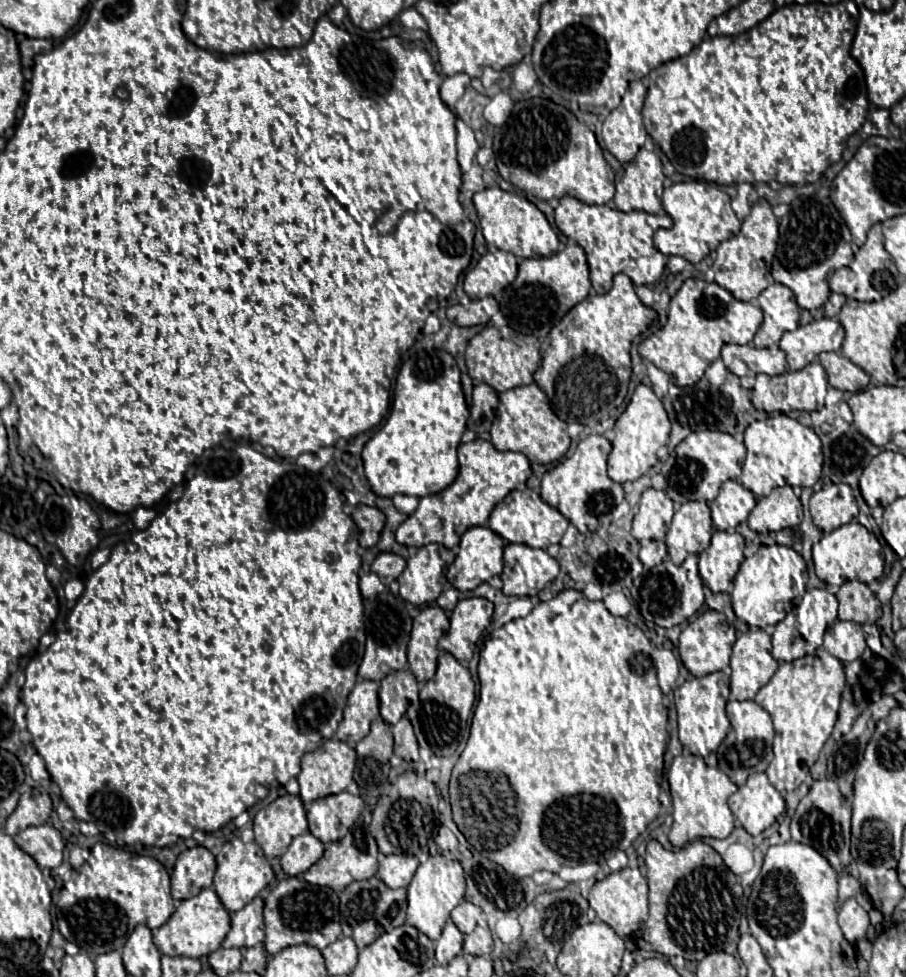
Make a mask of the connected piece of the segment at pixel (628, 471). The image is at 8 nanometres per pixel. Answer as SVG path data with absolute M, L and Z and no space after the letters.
M639 384L631 402L627 404L625 412L619 416L615 424L617 438L613 440L613 452L609 456L609 478L623 484L627 480L637 480L643 474L647 474L657 464L657 450L667 444L671 422L667 418L667 412L663 408L663 402L655 396L655 392L649 386Z

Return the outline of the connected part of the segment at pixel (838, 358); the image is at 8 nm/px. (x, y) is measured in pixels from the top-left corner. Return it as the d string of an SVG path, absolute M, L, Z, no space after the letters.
M823 352L819 354L819 362L827 370L829 384L837 390L859 392L869 386L869 376L865 370L839 352Z

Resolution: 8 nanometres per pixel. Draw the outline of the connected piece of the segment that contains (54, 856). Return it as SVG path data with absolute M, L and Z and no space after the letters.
M51 824L29 826L15 836L17 846L27 852L41 868L57 868L63 860L61 832Z

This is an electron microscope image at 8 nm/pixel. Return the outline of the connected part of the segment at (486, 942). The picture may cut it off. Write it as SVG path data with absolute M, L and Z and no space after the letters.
M477 926L471 934L467 934L467 936L465 936L463 950L465 950L467 954L471 954L471 956L491 954L491 950L493 950L493 938L491 938L489 928Z

